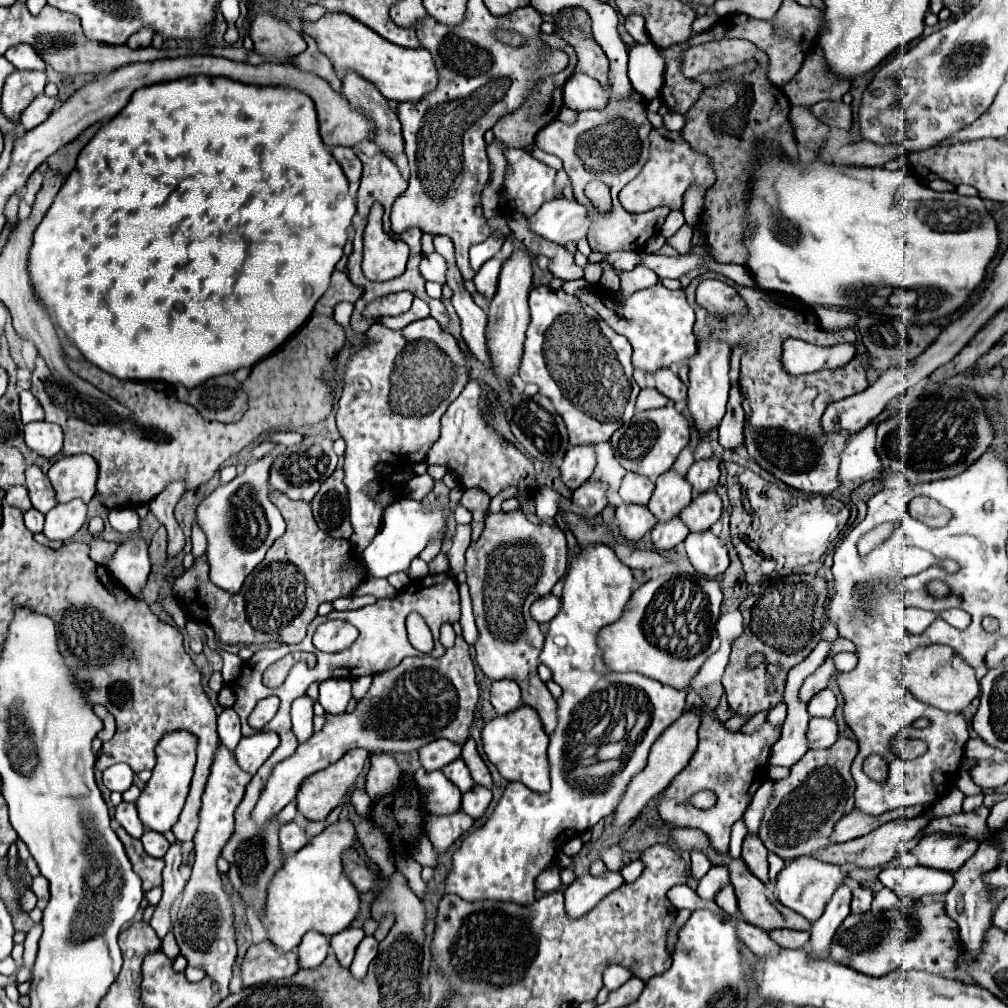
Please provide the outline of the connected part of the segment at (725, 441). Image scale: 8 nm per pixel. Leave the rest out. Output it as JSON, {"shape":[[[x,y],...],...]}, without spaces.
{"shape":[[[732,386],[730,388],[730,398],[728,398],[728,410],[726,416],[722,418],[722,424],[718,428],[718,442],[724,450],[734,450],[744,444],[744,410],[742,410],[742,396],[740,388]]]}

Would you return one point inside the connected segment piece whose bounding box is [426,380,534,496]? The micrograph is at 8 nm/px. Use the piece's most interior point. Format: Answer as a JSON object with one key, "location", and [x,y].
{"location":[468,445]}

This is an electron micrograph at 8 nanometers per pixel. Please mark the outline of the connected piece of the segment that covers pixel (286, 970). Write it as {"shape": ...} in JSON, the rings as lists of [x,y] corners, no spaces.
{"shape":[[[260,942],[248,948],[244,962],[240,966],[242,986],[252,986],[276,978],[288,978],[298,972],[296,950],[282,952],[276,950],[270,942]]]}

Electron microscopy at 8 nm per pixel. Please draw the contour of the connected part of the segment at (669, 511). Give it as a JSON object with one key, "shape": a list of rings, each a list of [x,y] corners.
{"shape":[[[668,470],[656,480],[656,490],[648,502],[648,508],[658,518],[658,522],[666,522],[676,518],[682,512],[682,508],[690,504],[690,500],[690,482],[676,470]]]}

